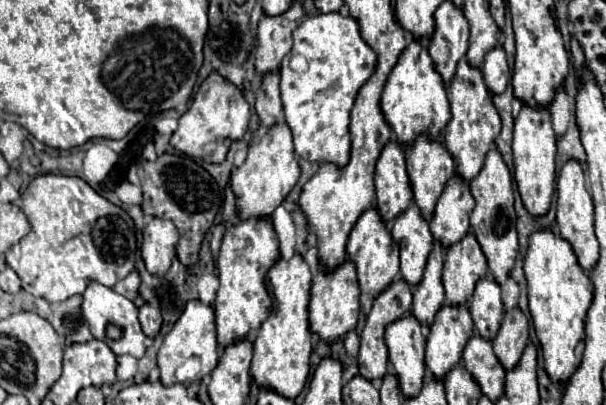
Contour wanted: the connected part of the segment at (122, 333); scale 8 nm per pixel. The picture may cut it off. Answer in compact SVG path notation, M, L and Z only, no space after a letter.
M91 282L83 294L83 316L89 324L91 334L97 340L103 340L117 356L131 354L135 358L141 358L145 354L145 334L137 320L137 306L125 296L117 294L115 290L103 284Z

